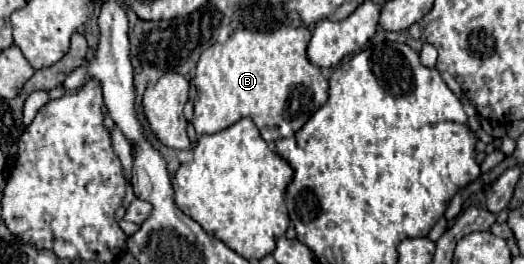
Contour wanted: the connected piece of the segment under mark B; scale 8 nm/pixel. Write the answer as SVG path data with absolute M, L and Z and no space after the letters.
M282 25L272 33L258 33L258 31L236 31L230 39L220 45L210 45L196 65L194 73L194 87L196 87L196 101L194 101L194 117L192 125L196 127L198 135L204 133L218 133L230 125L234 125L242 117L250 117L256 127L260 129L262 137L272 143L282 137L292 137L304 123L326 103L328 99L328 81L314 67L306 57L306 45L312 33L308 27L288 27Z

